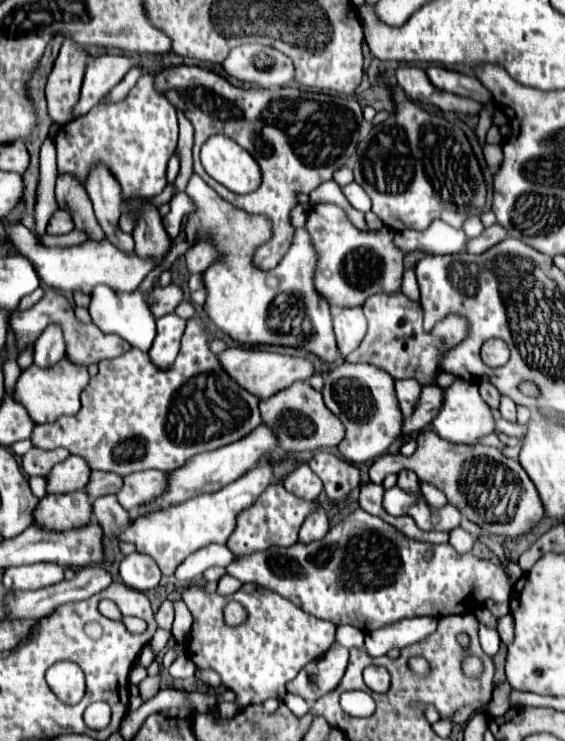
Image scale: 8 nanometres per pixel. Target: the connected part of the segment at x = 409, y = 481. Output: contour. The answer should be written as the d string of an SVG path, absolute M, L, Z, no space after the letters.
M400 470L398 472L398 486L402 490L412 490L412 492L420 490L418 478L416 478L416 474L412 474L412 470Z

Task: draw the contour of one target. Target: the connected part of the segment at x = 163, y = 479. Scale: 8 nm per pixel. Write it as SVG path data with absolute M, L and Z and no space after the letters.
M144 470L128 474L116 498L134 516L142 506L148 506L160 496L164 496L166 490L168 490L168 472Z

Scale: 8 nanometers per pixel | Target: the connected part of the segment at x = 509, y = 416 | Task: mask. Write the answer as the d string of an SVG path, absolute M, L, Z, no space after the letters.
M500 396L500 406L498 406L498 410L500 410L500 414L506 418L506 420L516 420L516 404L512 402L512 398L508 398L508 396Z

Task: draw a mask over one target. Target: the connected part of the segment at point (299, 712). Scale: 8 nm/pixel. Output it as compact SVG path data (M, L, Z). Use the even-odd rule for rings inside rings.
M286 694L284 698L284 704L296 714L296 716L304 716L308 712L308 704L300 698L300 696L294 696L294 694Z

